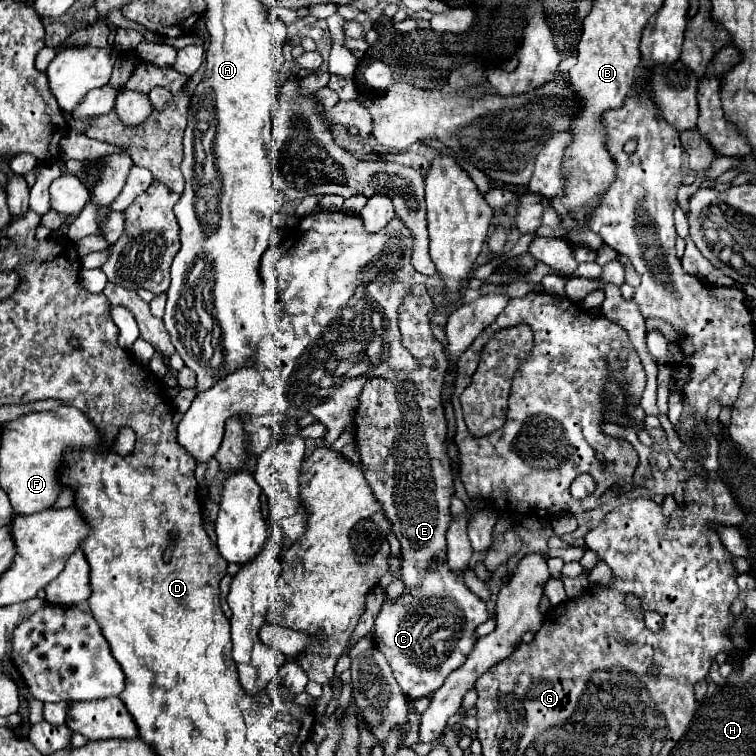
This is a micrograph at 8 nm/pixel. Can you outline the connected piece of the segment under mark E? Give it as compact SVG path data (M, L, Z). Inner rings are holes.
M411 284L409 294L403 298L403 304L399 306L399 330L401 330L401 344L411 352L411 356L417 360L423 360L425 356L433 354L437 358L437 368L425 368L419 366L415 372L387 372L383 376L369 378L359 394L359 404L353 420L355 430L355 442L361 452L361 466L365 470L367 484L375 496L375 500L385 510L385 516L393 524L393 534L397 536L401 544L401 572L403 582L411 590L419 586L419 578L423 576L423 570L431 564L431 560L437 554L443 554L447 548L445 532L451 522L449 512L449 500L455 494L453 488L453 474L451 474L451 458L447 456L445 446L445 414L441 406L441 390L443 390L443 374L447 370L447 358L443 354L441 342L433 338L433 332L429 328L431 322L431 296L425 290L425 284Z

